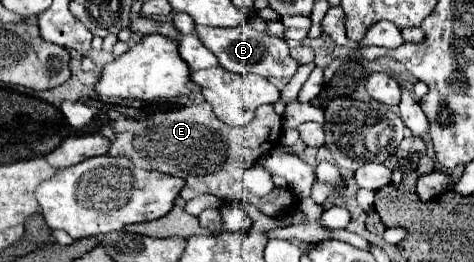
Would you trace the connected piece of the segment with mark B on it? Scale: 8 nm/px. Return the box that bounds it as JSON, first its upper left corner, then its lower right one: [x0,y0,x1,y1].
[196,25,298,79]

